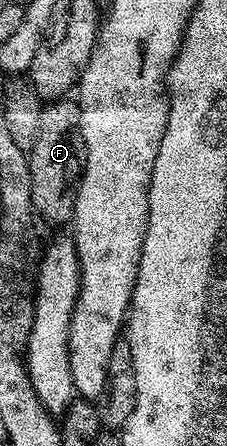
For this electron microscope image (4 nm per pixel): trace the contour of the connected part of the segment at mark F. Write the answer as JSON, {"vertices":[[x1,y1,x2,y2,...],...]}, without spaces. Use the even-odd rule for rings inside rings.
{"vertices":[[62,98,46,103,39,118,35,146,27,153,31,202,34,213,49,224,68,225,75,210,75,181,85,173,85,143,81,133,81,105,76,99]]}

